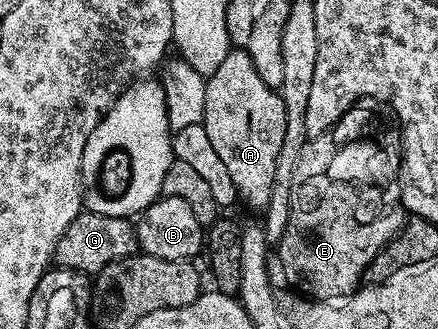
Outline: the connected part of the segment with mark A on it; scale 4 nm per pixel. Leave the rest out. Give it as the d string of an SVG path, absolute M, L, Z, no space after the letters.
M236 48L230 49L205 86L204 132L226 165L242 203L262 209L273 191L275 165L286 132L286 108L280 93L263 82L251 56Z

